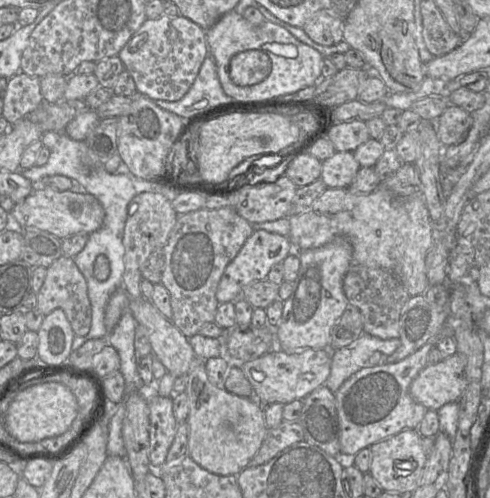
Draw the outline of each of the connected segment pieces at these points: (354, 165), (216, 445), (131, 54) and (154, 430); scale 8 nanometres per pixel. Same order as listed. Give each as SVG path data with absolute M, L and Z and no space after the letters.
M335 152L322 162L321 180L327 188L348 188L361 168L353 152Z
M196 356L187 374L187 454L213 474L237 476L249 466L266 437L268 428L265 423L264 406L255 398L240 397L213 385L206 373L205 361Z
M163 14L157 19L146 19L117 56L122 61L124 69L134 79L138 94L146 96L153 101L174 102L183 98L188 92L207 55L206 31L182 15L171 17Z
M157 395L147 400L149 405L149 460L153 468L166 462L178 427L173 413L173 399Z

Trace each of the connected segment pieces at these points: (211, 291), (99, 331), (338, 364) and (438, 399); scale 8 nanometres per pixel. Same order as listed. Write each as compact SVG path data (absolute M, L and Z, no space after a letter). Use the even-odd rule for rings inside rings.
M233 207L201 208L178 215L163 247L165 265L161 284L170 294L171 320L187 338L198 334L204 324L214 322L219 306L216 290L224 269L253 232L252 224Z
M61 132L57 144L51 149L50 157L43 166L33 166L22 171L25 178L34 185L48 176L63 175L75 181L77 188L95 196L102 204L105 211L105 219L100 229L89 234L89 239L84 249L73 259L77 267L86 279L88 286L88 296L92 309L91 329L86 336L76 335L72 343L72 351L79 349L85 342L91 339L106 338L108 330L104 323L105 310L110 297L122 287L124 274L123 245L124 228L127 220L128 205L138 193L137 178L121 169L116 173L109 173L104 162L88 147L85 141L76 141ZM98 255L107 256L110 262L110 276L106 281L98 281L93 275L93 266Z
M362 333L358 339L348 346L330 351L331 371L325 385L335 393L353 374L362 368L366 368L366 362L375 351L390 356L399 346L399 338L380 339Z
M455 353L442 361L426 365L414 378L409 387L411 397L427 410L438 411L450 402L458 402L467 386L465 376L465 357Z

